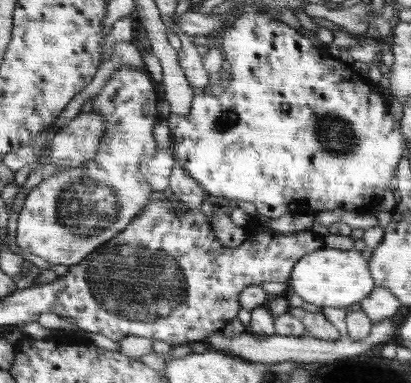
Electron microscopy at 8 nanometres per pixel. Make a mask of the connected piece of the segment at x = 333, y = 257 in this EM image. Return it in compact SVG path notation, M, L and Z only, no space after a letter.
M327 247L314 251L301 258L293 267L291 278L288 280L289 293L297 293L301 299L321 307L347 307L361 302L376 289L372 273L365 257L355 251L341 251Z

